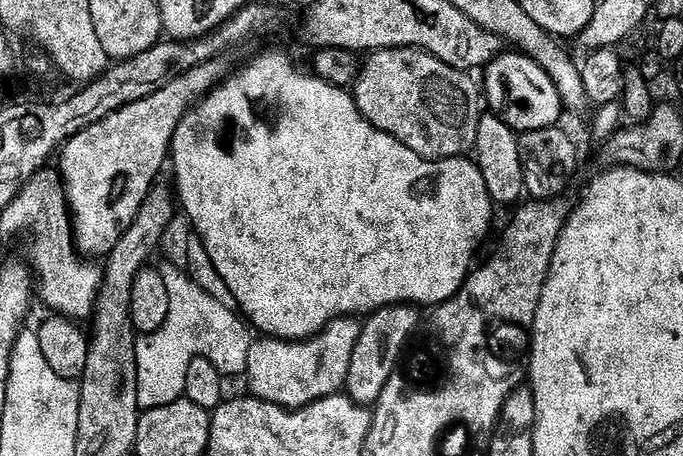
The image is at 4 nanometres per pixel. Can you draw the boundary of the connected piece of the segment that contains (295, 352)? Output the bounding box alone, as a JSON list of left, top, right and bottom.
[246,318,361,410]

